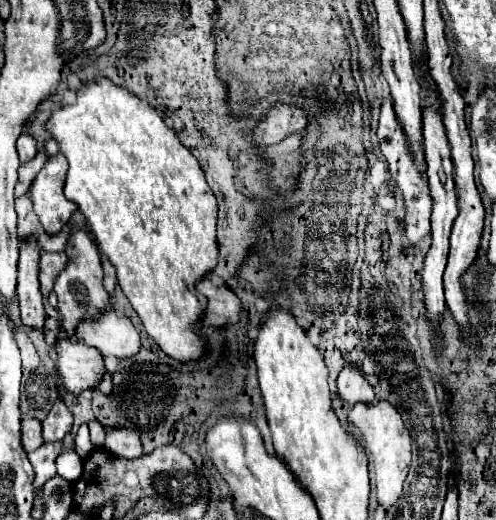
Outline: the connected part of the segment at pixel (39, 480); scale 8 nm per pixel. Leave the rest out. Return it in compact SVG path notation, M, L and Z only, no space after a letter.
M66 435L64 441L58 441L58 443L42 443L42 447L38 447L36 451L28 453L28 459L34 467L34 473L36 473L36 479L34 479L34 493L38 493L42 489L42 485L56 475L56 467L54 467L54 461L56 457L66 449L66 447L74 447L74 441Z

